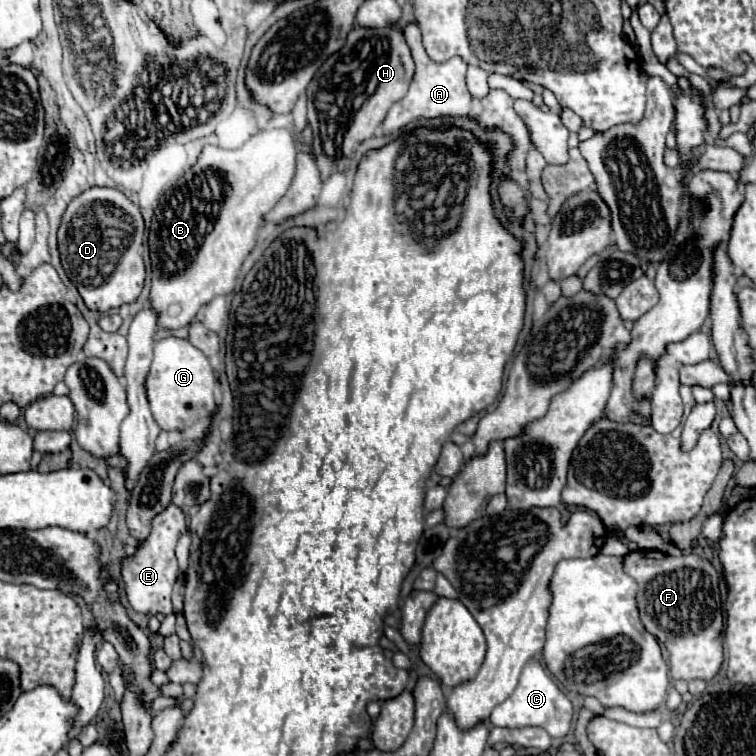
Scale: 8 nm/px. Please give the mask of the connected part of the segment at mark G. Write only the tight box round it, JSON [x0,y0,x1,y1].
[146,338,214,430]

